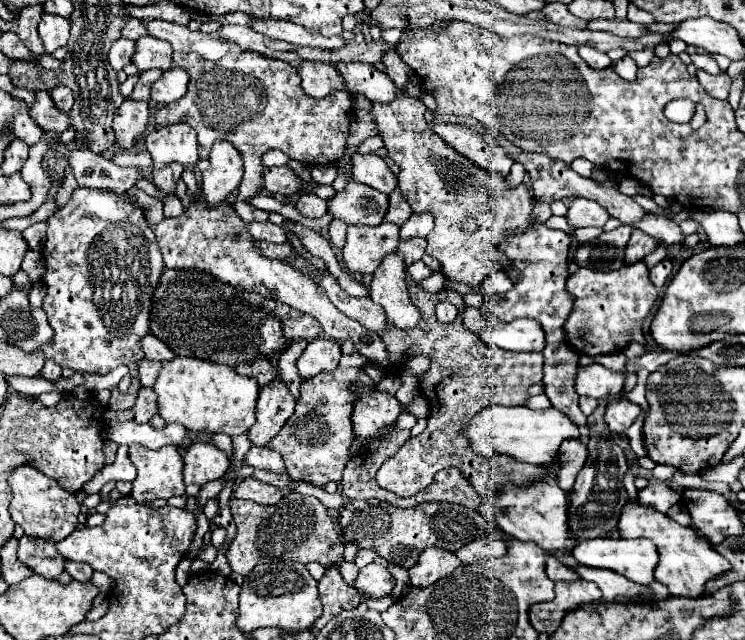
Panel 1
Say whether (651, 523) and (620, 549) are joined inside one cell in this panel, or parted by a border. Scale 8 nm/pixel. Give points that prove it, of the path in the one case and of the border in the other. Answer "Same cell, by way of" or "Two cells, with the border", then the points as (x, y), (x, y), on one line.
Two cells, with the border (617, 535), (625, 539), (647, 538), (657, 546), (659, 562), (656, 566), (656, 569), (654, 570), (655, 579)

